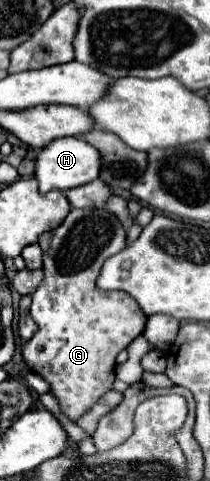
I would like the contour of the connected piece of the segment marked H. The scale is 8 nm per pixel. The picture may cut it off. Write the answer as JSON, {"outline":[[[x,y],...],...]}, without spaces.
{"outline":[[[60,137],[48,143],[34,161],[34,179],[38,181],[40,193],[48,191],[68,191],[72,187],[80,187],[84,183],[90,183],[98,177],[100,171],[100,153],[88,145],[86,141],[80,141],[76,137]]]}

